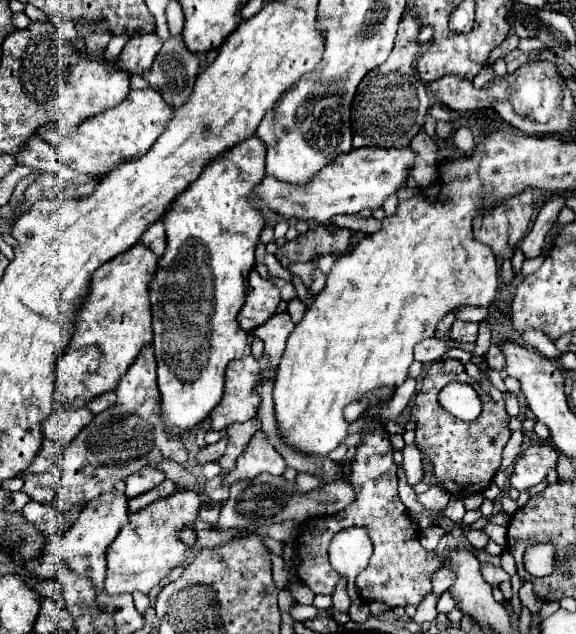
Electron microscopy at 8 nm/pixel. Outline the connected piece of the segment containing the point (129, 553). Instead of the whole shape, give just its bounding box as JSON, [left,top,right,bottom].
[105,491,201,597]

